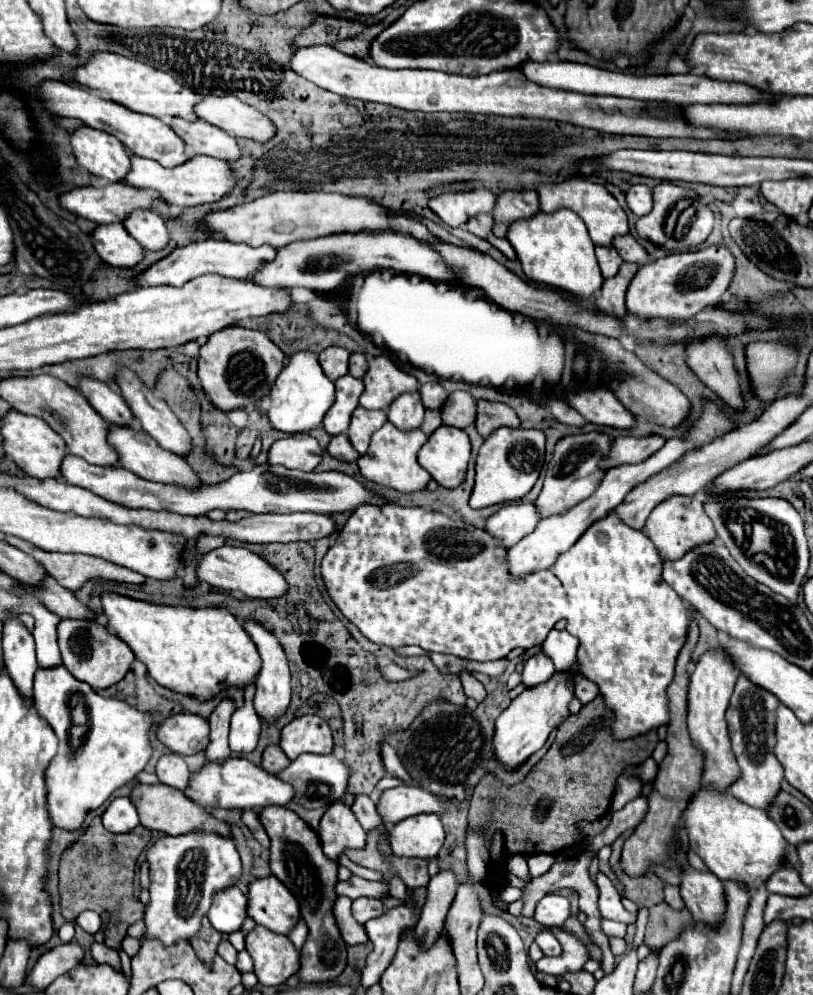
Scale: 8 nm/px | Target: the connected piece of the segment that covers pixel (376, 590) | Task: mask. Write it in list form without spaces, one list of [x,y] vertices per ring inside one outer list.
[[[390,504],[382,510],[374,510],[372,506],[362,506],[348,518],[342,532],[338,534],[336,544],[324,556],[324,560],[322,560],[322,578],[326,582],[330,598],[336,602],[336,606],[342,610],[342,614],[350,622],[354,622],[360,628],[360,632],[368,640],[372,640],[374,644],[382,644],[382,646],[390,646],[390,648],[416,644],[416,646],[420,646],[424,650],[430,650],[430,652],[454,654],[454,656],[460,656],[460,658],[486,662],[486,660],[506,658],[514,648],[528,650],[532,646],[542,646],[548,632],[554,628],[554,624],[558,620],[566,618],[566,610],[568,610],[566,590],[558,582],[558,578],[554,576],[552,570],[538,570],[538,572],[532,572],[532,574],[526,574],[526,576],[518,578],[518,576],[512,576],[508,572],[508,562],[504,558],[506,558],[506,546],[502,546],[502,542],[498,538],[490,536],[486,530],[480,530],[480,528],[476,528],[476,526],[472,526],[472,524],[460,520],[460,518],[454,518],[454,516],[448,516],[448,514],[430,510],[430,508],[420,508],[420,506],[404,508],[404,506]]]

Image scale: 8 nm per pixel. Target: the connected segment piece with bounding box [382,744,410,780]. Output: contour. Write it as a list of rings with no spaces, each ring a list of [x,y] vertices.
[[[384,744],[382,746],[382,758],[384,758],[384,766],[386,766],[386,772],[396,776],[396,778],[402,778],[402,780],[410,780],[406,768],[402,766],[398,754],[394,752],[394,748],[390,744]]]

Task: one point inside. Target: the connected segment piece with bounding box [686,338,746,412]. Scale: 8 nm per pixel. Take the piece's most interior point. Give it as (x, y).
(708, 358)

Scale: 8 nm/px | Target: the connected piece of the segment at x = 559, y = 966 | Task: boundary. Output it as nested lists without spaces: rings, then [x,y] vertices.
[[[552,928],[552,934],[558,936],[558,940],[562,942],[564,954],[562,954],[562,956],[556,956],[556,958],[544,956],[542,960],[536,962],[536,968],[538,968],[540,972],[554,974],[554,976],[582,970],[584,962],[588,960],[588,950],[586,950],[586,946],[584,946],[574,934],[570,934],[570,932]]]

